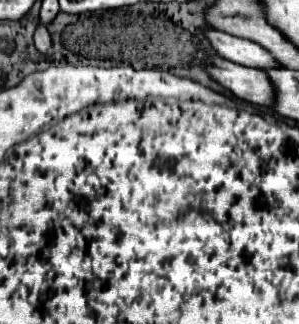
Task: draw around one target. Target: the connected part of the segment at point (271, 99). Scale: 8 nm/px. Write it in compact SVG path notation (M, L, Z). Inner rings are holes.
M213 56L209 60L211 60L209 74L227 90L231 90L237 98L259 106L275 104L275 88L265 70L245 68L219 56Z

